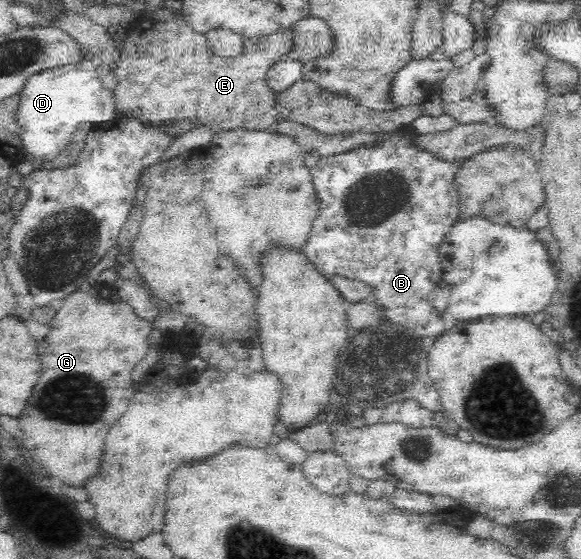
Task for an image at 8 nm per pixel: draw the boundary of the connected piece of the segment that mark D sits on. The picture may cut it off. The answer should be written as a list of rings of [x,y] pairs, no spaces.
[[[84,57],[79,66],[66,66],[31,75],[26,87],[18,94],[17,121],[20,146],[30,157],[51,161],[64,153],[71,135],[83,123],[102,125],[116,119],[114,92],[104,89],[95,63]]]

